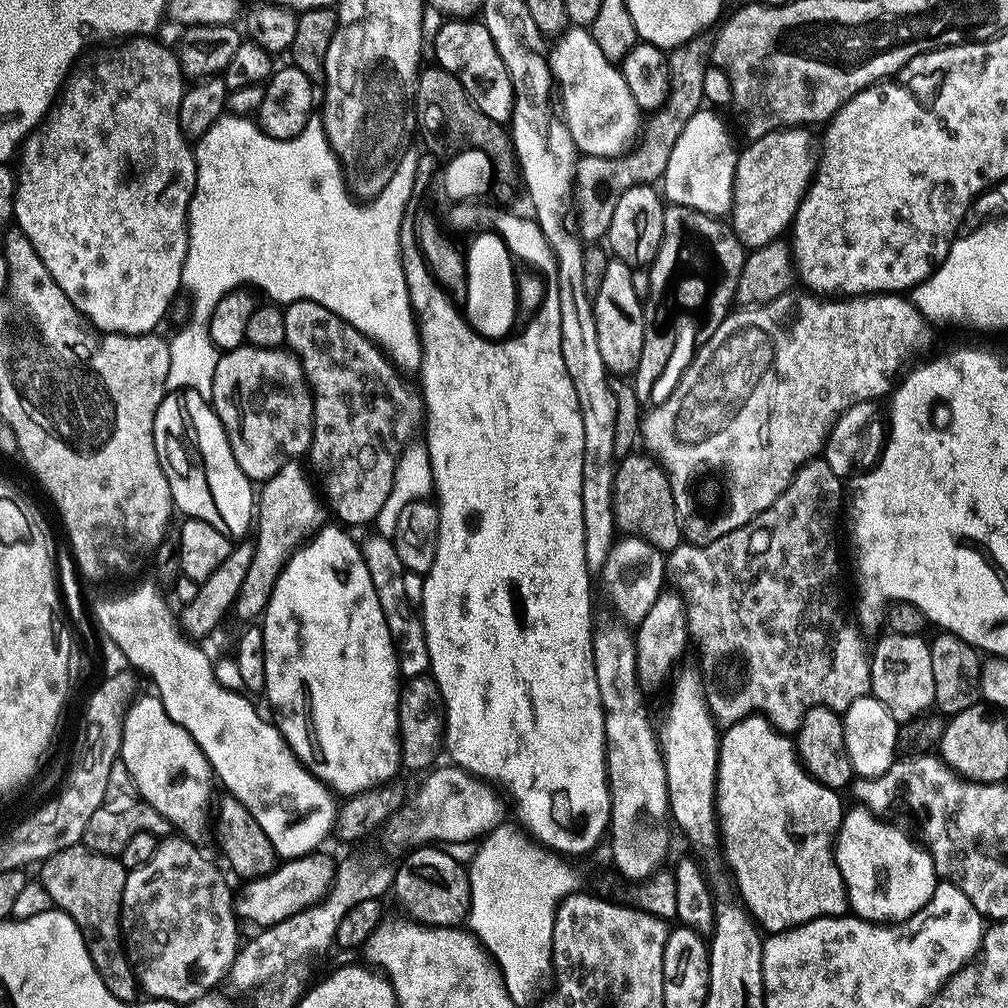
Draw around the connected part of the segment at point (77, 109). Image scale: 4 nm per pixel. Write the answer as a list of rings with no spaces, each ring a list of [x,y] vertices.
[[[136,38],[131,41],[132,44],[128,48],[128,60],[100,60],[93,66],[92,72],[88,72],[85,76],[79,74],[73,75],[67,81],[66,87],[63,89],[62,95],[57,99],[54,107],[47,113],[46,119],[43,121],[44,132],[36,130],[25,139],[22,145],[22,151],[19,153],[18,161],[24,169],[18,172],[18,183],[16,186],[16,200],[12,203],[12,214],[14,217],[15,227],[22,234],[26,234],[26,238],[30,238],[30,246],[34,246],[34,250],[38,254],[38,258],[42,258],[42,266],[46,266],[46,270],[50,270],[50,278],[54,278],[54,282],[58,282],[58,286],[62,286],[62,294],[66,294],[66,298],[70,298],[70,302],[74,302],[76,309],[81,312],[86,319],[89,320],[95,328],[99,328],[104,334],[119,334],[125,336],[143,336],[151,333],[160,324],[160,319],[169,315],[172,303],[176,300],[178,293],[181,291],[182,285],[182,266],[186,262],[186,254],[188,253],[188,207],[192,201],[192,195],[196,189],[196,157],[194,155],[193,145],[190,143],[189,137],[184,135],[180,128],[180,119],[178,118],[178,110],[180,103],[184,97],[184,89],[186,87],[186,77],[180,71],[180,61],[177,53],[172,52],[164,44],[159,44],[156,38]]]

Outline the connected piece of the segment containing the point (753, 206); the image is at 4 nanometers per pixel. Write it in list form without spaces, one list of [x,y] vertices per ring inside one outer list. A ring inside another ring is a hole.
[[[807,127],[779,128],[777,132],[766,134],[762,138],[751,141],[739,149],[737,169],[734,170],[733,206],[730,213],[730,227],[736,233],[745,249],[761,248],[770,242],[781,239],[791,229],[796,212],[812,185],[817,157],[812,157],[812,136]]]

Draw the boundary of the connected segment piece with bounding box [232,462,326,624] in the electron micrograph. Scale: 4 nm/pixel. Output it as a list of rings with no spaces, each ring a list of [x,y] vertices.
[[[289,462],[282,466],[282,470],[278,470],[278,474],[274,474],[259,485],[258,503],[254,508],[254,536],[256,532],[254,557],[232,607],[233,617],[244,621],[242,622],[244,624],[251,623],[255,621],[252,619],[259,619],[263,615],[285,562],[305,538],[311,537],[317,530],[325,527],[325,505],[309,473],[307,471],[304,473],[300,466],[299,463]]]

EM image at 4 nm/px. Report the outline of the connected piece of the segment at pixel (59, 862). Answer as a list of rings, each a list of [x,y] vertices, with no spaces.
[[[78,843],[54,854],[50,864],[41,863],[38,871],[38,879],[46,886],[46,894],[50,894],[53,905],[74,918],[86,942],[90,962],[94,962],[106,990],[110,990],[114,998],[131,1005],[137,999],[138,985],[120,930],[122,894],[129,869],[124,868],[117,857],[98,854]]]

